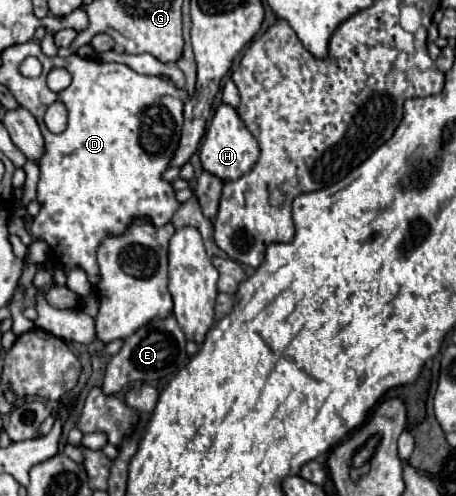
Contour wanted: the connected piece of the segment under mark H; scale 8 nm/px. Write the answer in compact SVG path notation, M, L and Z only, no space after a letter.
M221 104L211 120L211 126L207 128L199 156L201 156L201 164L205 172L221 178L223 182L231 182L247 174L253 168L253 164L259 160L259 144L241 122L237 110L227 104Z

